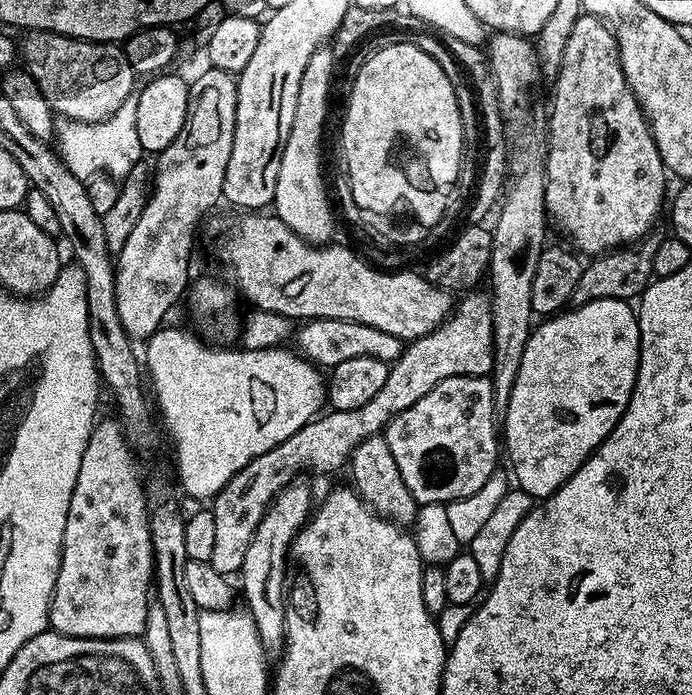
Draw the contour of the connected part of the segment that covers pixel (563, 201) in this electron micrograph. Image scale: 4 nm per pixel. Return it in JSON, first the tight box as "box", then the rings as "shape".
{"box":[544,14,666,257],"shape":[[[581,14],[574,22],[554,84],[552,117],[546,120],[548,157],[544,160],[544,206],[551,223],[572,239],[571,247],[577,253],[588,252],[589,257],[643,241],[640,239],[655,226],[664,204],[666,169],[644,111],[624,77],[616,36],[603,20]]]}

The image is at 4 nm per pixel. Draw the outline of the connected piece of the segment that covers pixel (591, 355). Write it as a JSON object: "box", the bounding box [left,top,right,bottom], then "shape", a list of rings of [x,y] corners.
{"box":[502,300,640,498],"shape":[[[599,300],[586,306],[569,307],[531,329],[513,393],[510,394],[509,408],[502,419],[506,456],[508,452],[512,459],[511,471],[520,490],[533,498],[553,496],[590,459],[596,447],[624,416],[636,385],[640,361],[640,327],[636,317],[637,313],[629,301]]]}

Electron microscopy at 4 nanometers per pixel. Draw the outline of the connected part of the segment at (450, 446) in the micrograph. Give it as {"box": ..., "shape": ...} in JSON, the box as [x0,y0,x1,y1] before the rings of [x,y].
{"box":[382,376,502,505],"shape":[[[455,376],[454,378],[446,378],[446,382],[438,382],[438,386],[434,386],[434,390],[430,390],[430,394],[426,394],[426,398],[418,398],[418,402],[414,402],[414,406],[410,406],[410,410],[402,410],[402,414],[398,414],[384,427],[382,434],[390,446],[390,454],[394,454],[394,462],[398,462],[398,470],[402,470],[402,482],[406,482],[406,490],[410,490],[417,505],[426,503],[449,504],[451,500],[470,498],[470,494],[474,494],[474,490],[480,489],[486,482],[486,478],[490,478],[490,474],[497,471],[496,455],[499,452],[501,455],[502,444],[498,439],[498,420],[495,415],[495,408],[492,405],[492,386],[488,376]]]}

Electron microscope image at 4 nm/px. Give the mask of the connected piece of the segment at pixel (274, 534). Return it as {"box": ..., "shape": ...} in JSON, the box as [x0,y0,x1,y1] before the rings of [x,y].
{"box":[238,478,314,654],"shape":[[[297,478],[287,484],[270,502],[270,506],[250,538],[250,547],[246,550],[246,559],[238,573],[240,584],[244,587],[244,604],[249,616],[252,617],[258,632],[261,646],[265,653],[275,654],[284,651],[284,610],[286,607],[286,584],[284,588],[284,572],[286,576],[286,561],[288,549],[297,532],[304,527],[314,508],[312,488],[303,484],[303,479]]]}

